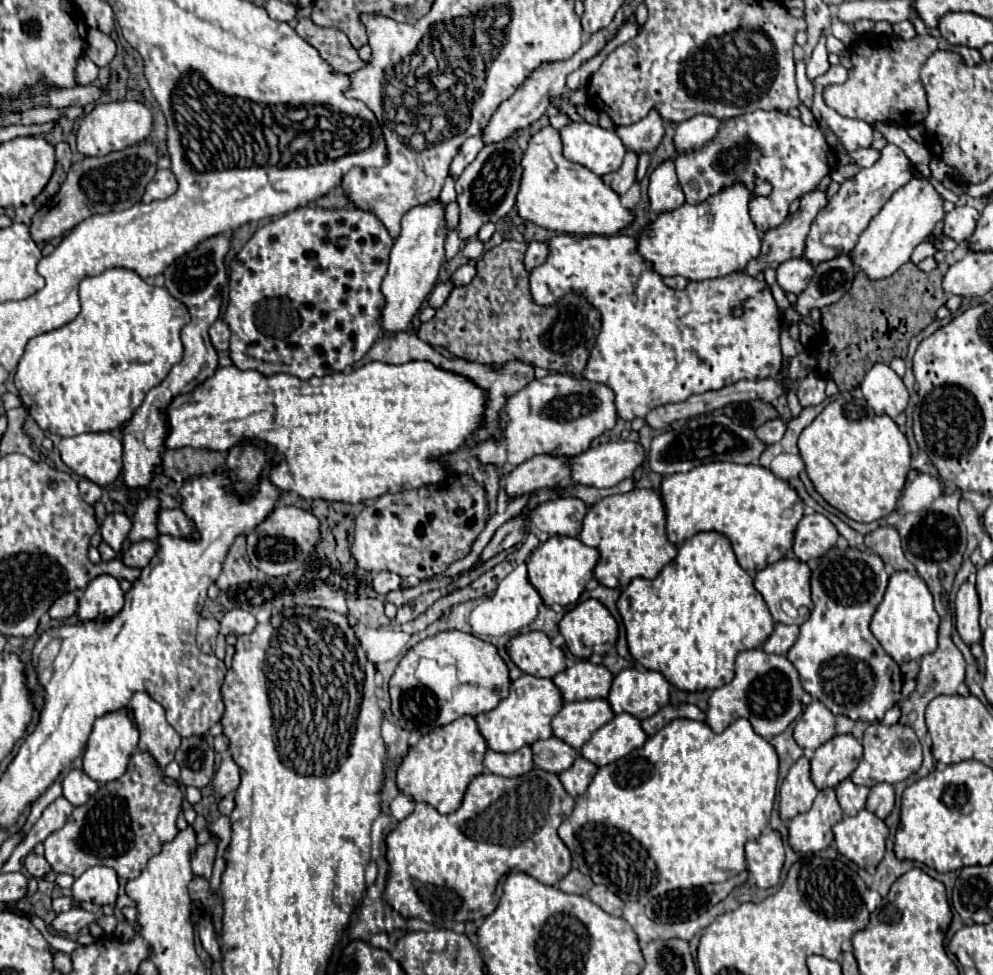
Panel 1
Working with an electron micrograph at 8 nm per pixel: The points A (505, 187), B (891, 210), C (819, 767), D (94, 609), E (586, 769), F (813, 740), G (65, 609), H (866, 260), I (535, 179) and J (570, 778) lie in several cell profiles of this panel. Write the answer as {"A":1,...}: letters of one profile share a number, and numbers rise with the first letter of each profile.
{"A":1,"B":2,"C":3,"D":4,"E":5,"F":6,"G":7,"H":2,"I":8,"J":5}

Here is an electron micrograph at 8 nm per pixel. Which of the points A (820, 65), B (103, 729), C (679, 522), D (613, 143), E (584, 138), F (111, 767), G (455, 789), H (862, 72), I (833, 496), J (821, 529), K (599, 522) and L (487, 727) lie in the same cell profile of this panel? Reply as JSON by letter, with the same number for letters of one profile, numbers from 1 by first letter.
{"A":1,"B":2,"C":3,"D":4,"E":4,"F":2,"G":5,"H":6,"I":7,"J":8,"K":9,"L":10}

